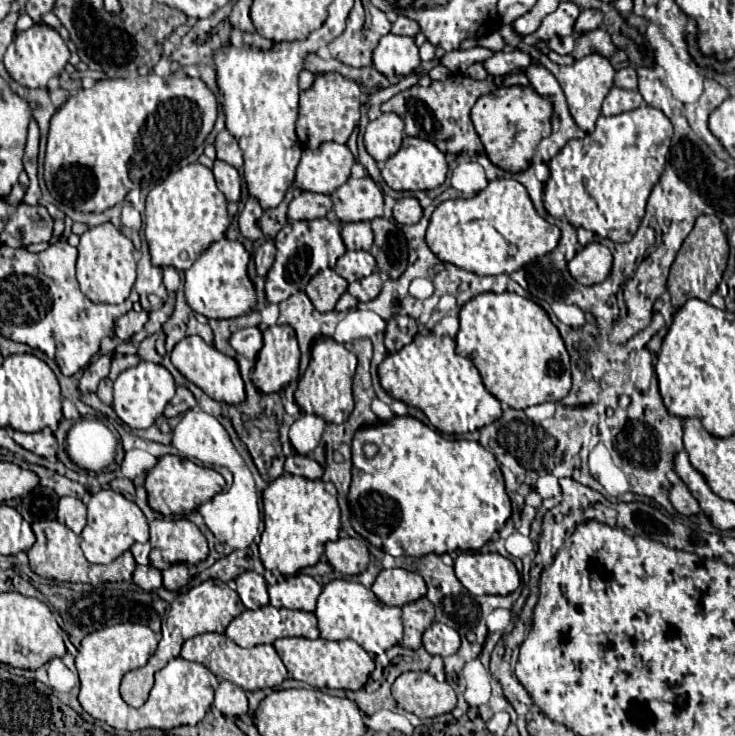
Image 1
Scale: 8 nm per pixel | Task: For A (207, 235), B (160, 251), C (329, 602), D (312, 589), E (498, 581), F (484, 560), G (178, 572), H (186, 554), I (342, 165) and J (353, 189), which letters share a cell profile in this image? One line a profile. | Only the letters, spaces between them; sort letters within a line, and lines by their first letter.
A B
C
D
E F
G
H
I
J

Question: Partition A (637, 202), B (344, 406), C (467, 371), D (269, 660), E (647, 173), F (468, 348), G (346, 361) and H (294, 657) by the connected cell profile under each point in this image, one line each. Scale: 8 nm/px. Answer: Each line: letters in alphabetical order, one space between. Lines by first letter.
A E
B G
C
D
F
H

